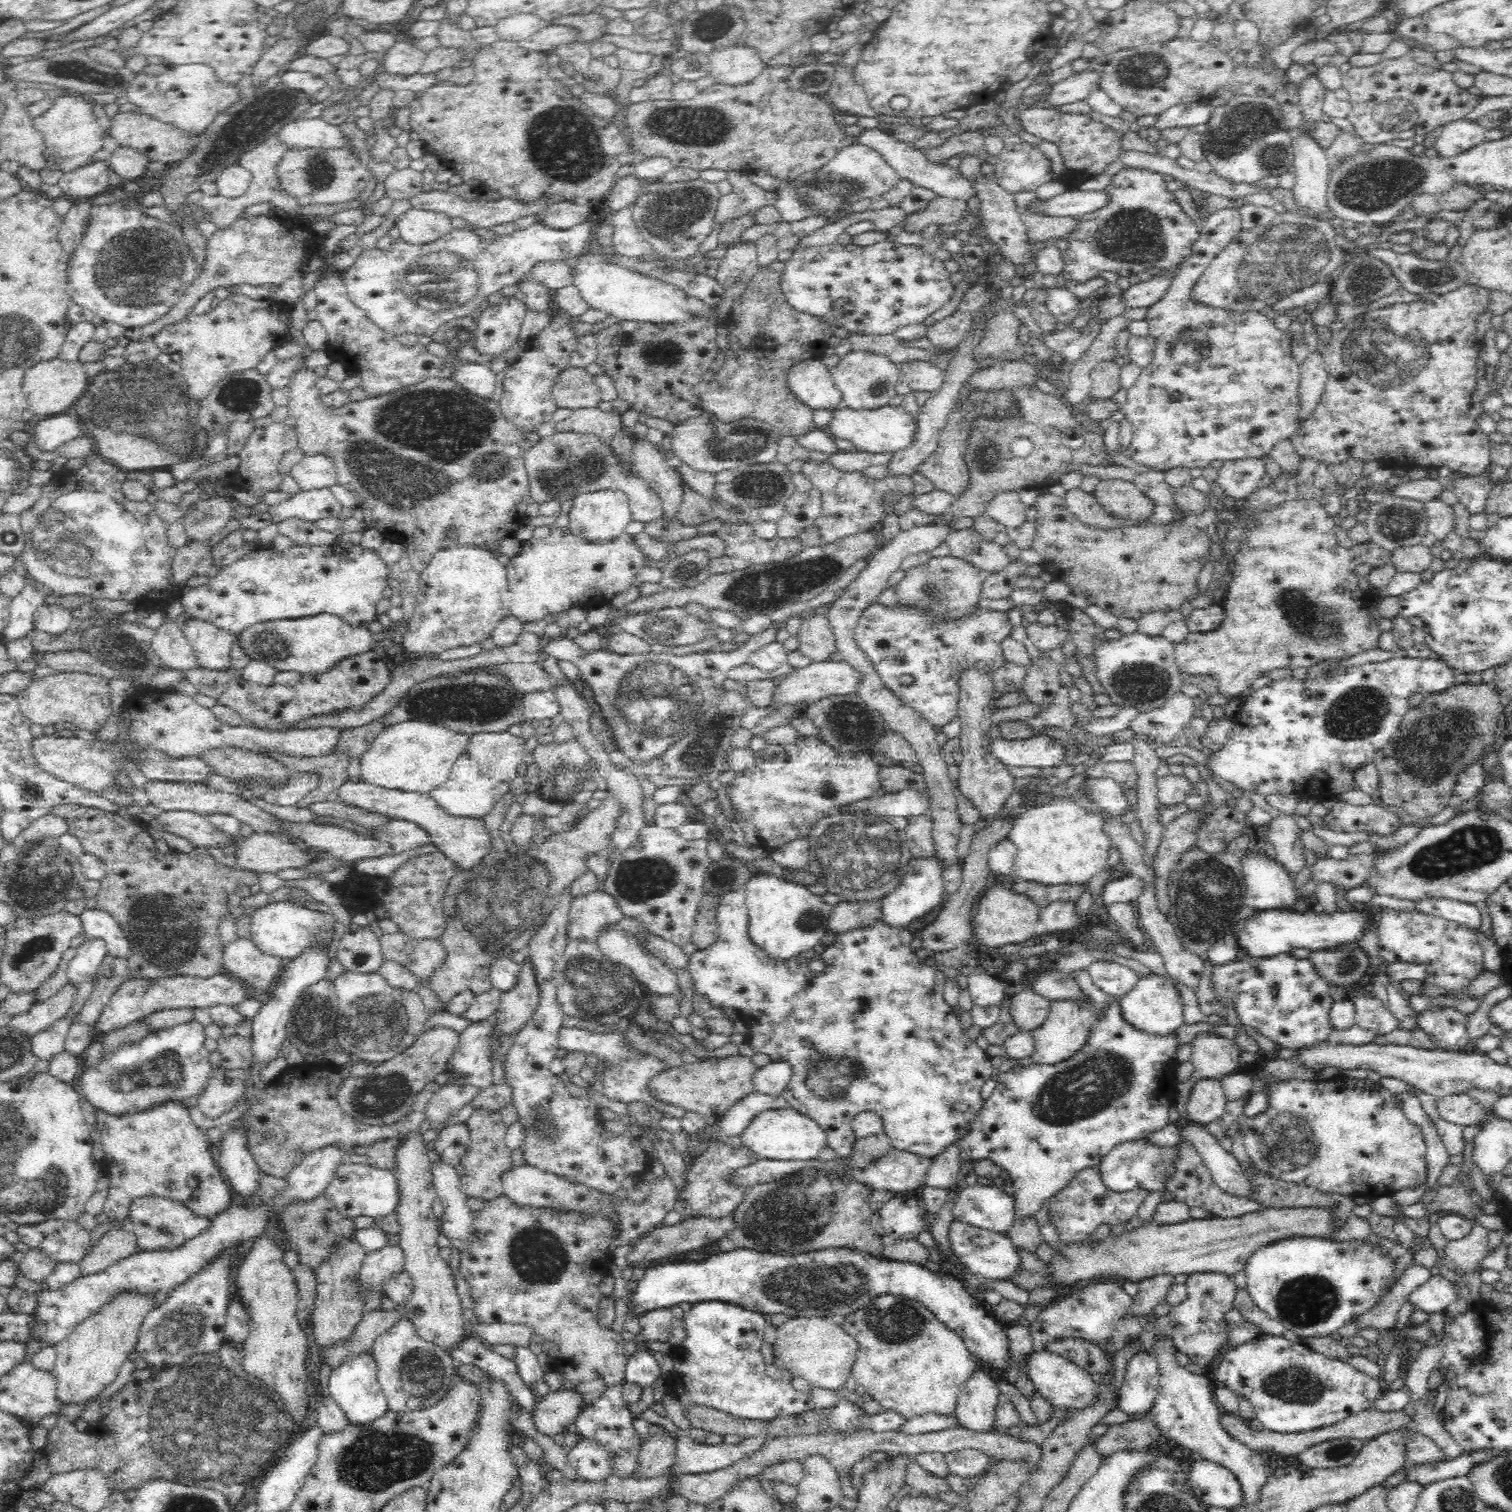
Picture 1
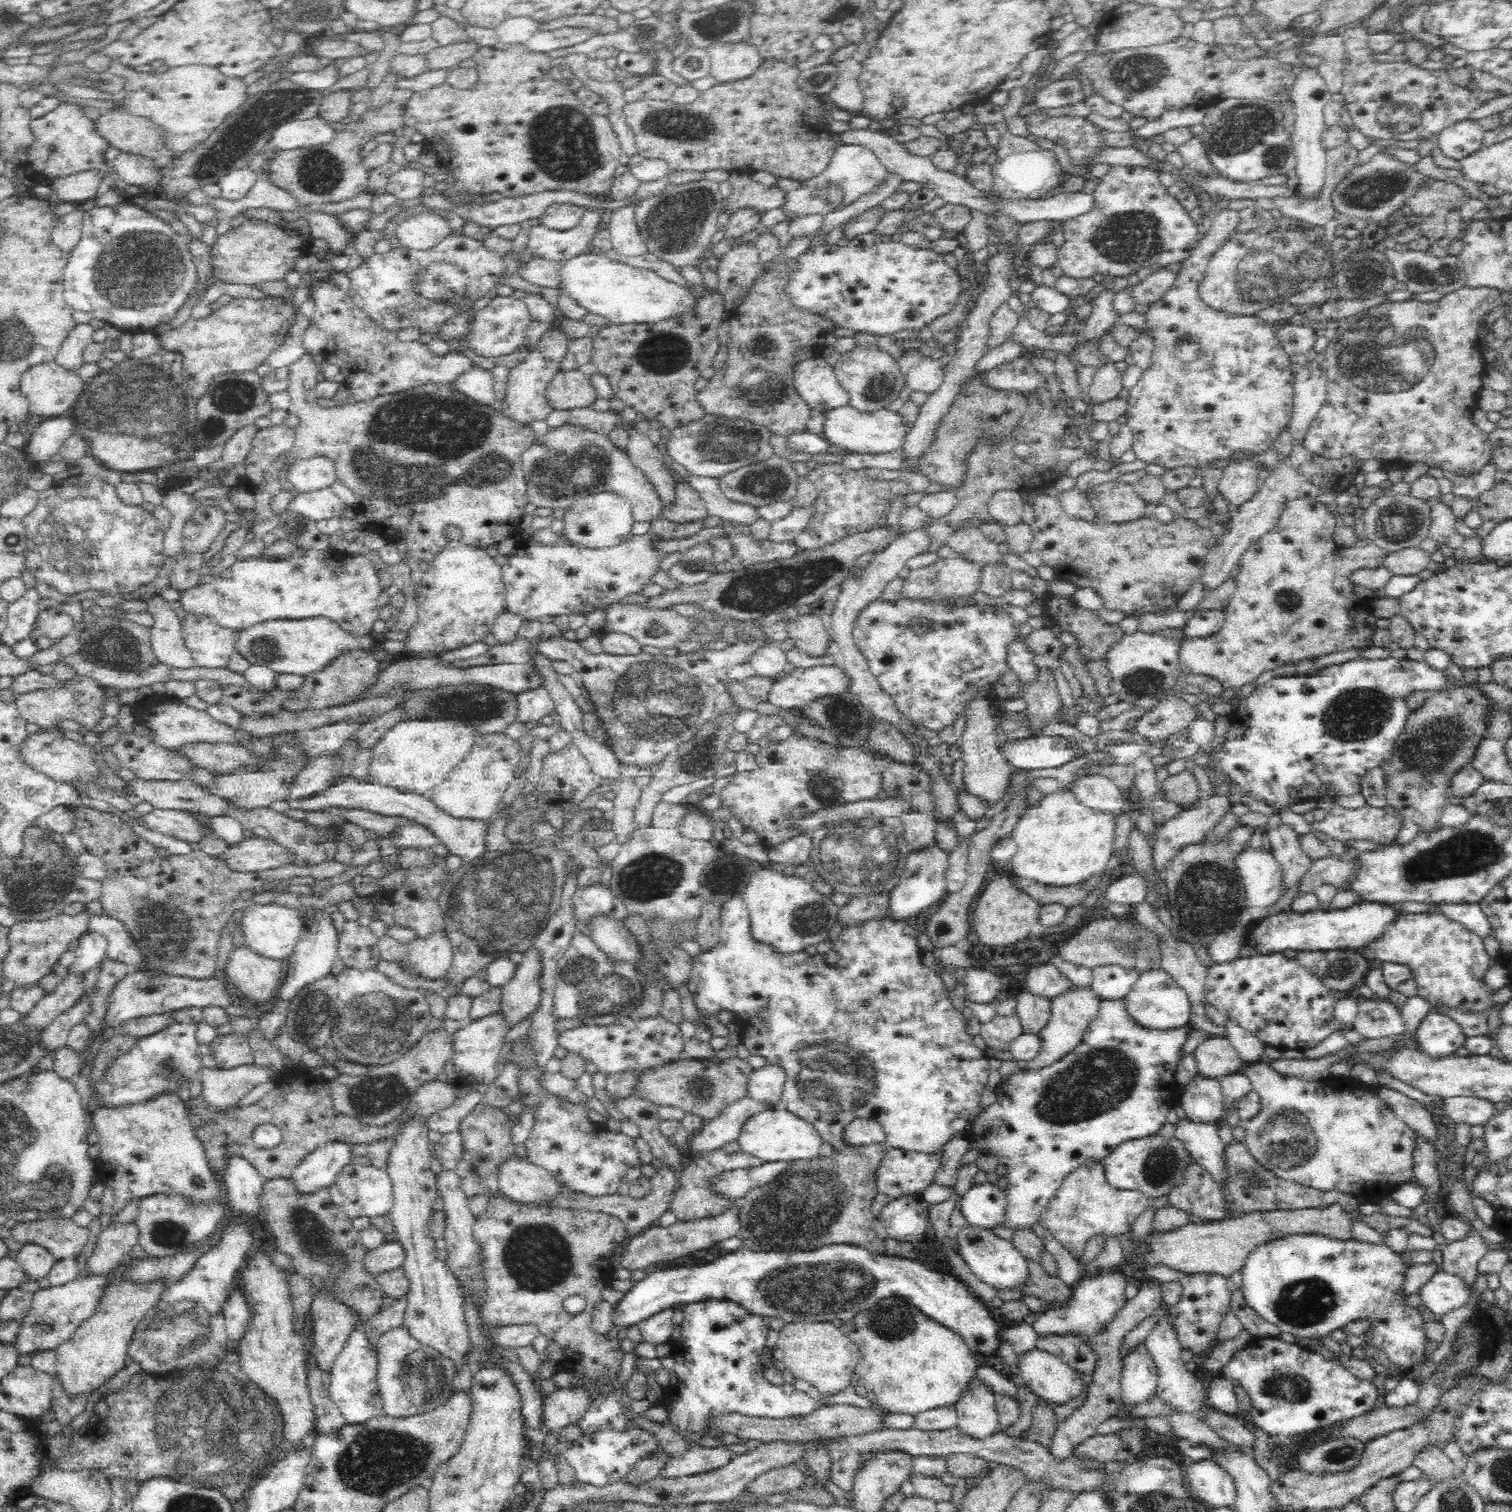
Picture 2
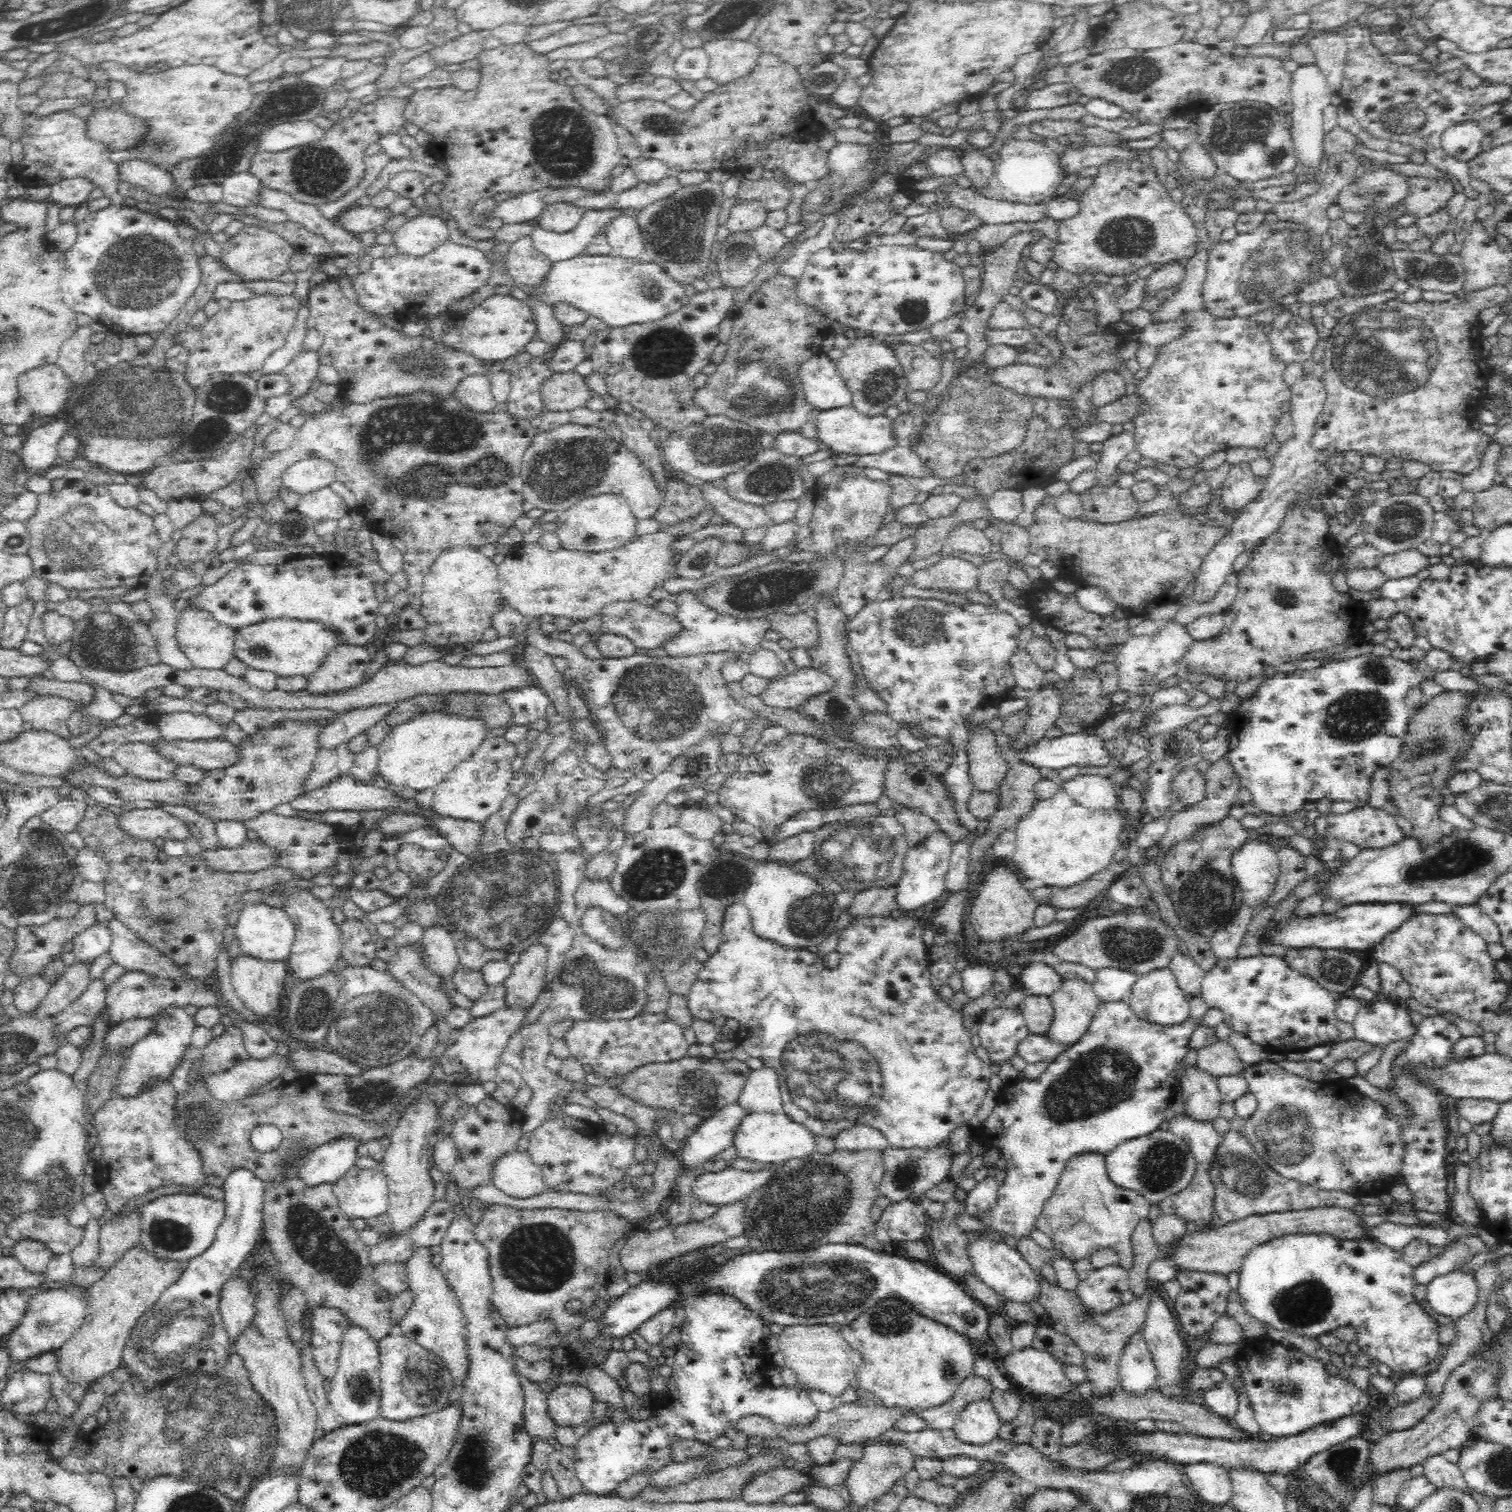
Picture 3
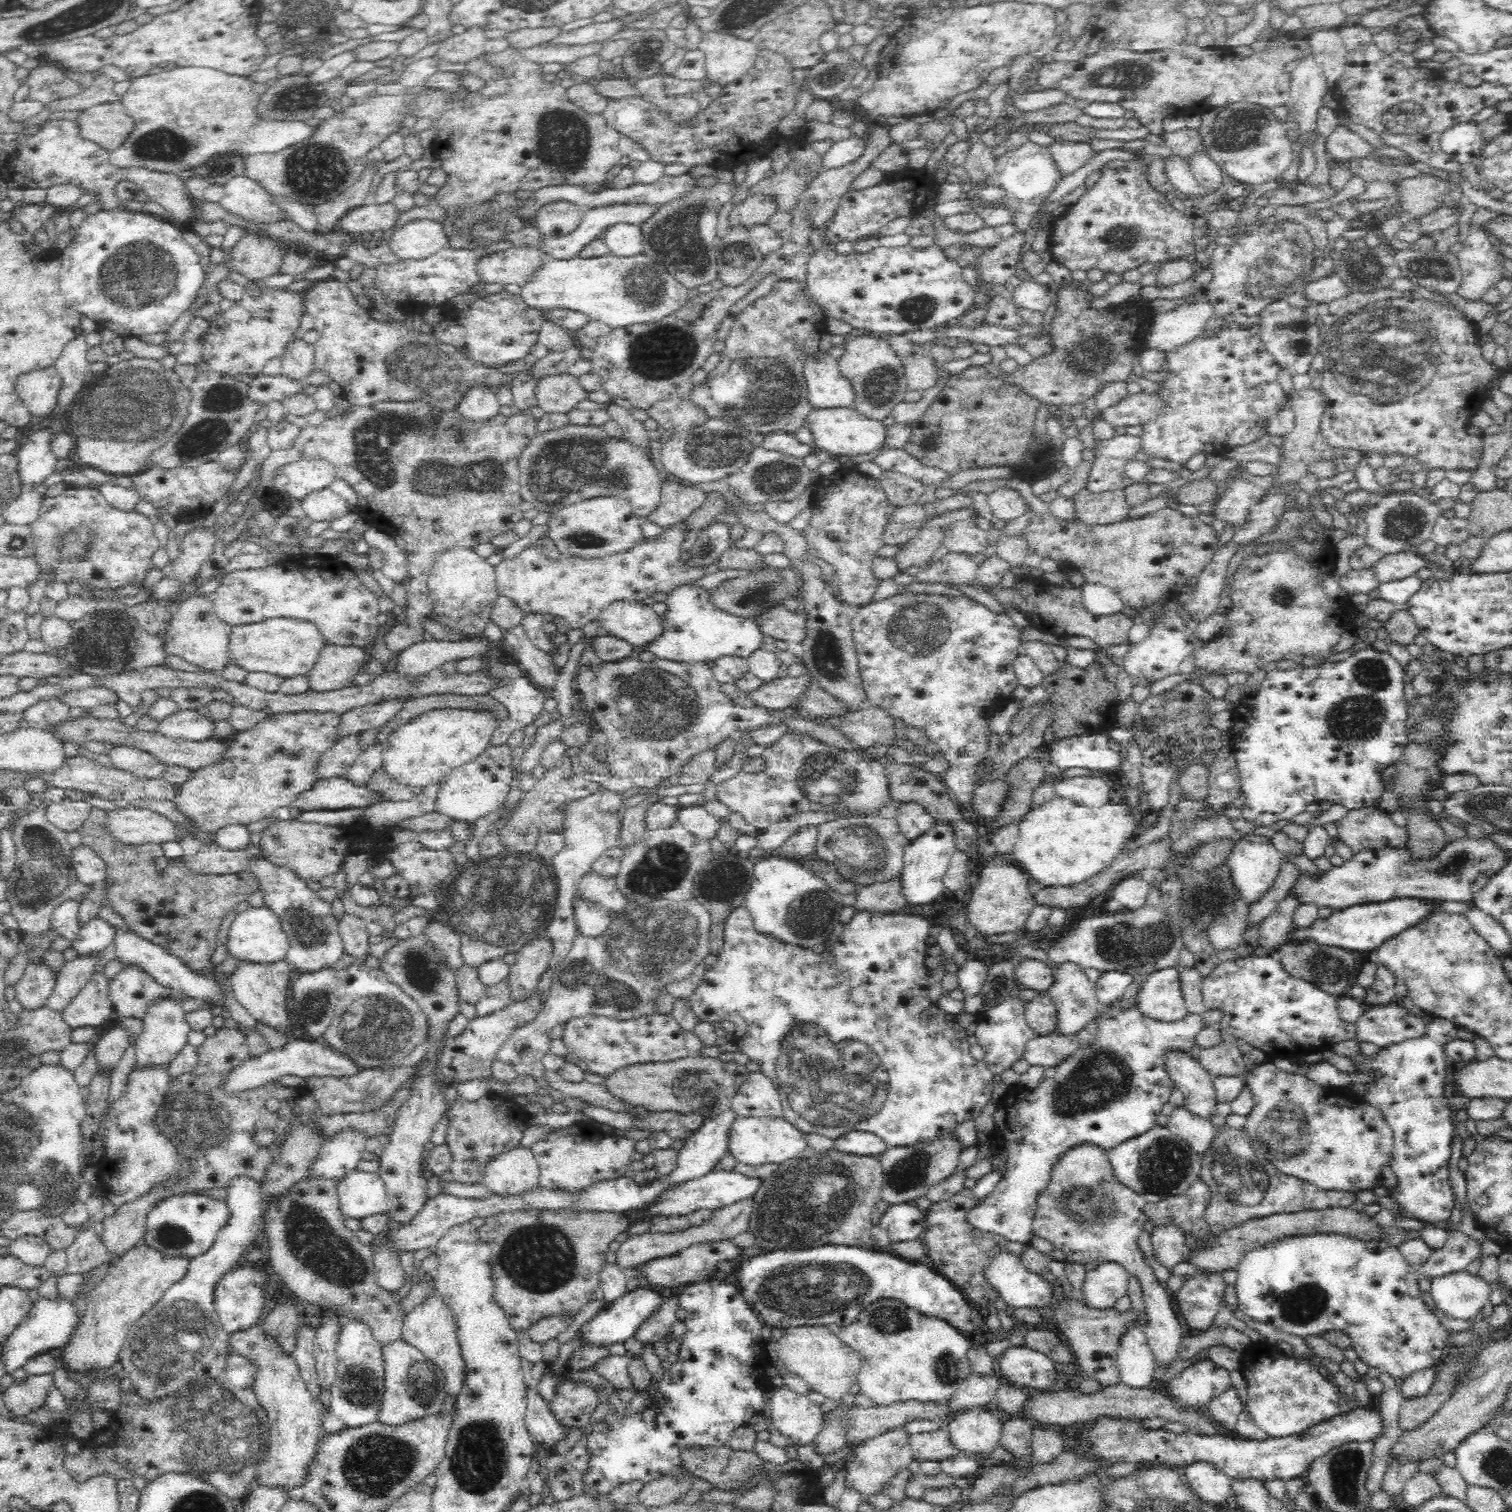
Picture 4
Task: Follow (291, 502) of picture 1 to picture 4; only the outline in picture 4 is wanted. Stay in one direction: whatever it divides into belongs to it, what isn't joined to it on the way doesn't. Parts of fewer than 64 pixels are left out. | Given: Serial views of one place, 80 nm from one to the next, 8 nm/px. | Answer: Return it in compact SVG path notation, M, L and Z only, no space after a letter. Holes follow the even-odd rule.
M329 487L311 493L301 501L305 516L312 521L334 522L351 510Z

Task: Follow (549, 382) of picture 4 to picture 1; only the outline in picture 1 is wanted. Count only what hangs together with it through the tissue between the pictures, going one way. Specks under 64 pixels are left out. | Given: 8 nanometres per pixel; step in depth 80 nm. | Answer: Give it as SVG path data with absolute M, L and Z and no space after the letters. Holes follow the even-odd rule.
M568 367L563 370L553 386L553 395L560 408L580 410L583 408L596 408L601 400L601 388L595 383L595 376L588 373L584 368Z

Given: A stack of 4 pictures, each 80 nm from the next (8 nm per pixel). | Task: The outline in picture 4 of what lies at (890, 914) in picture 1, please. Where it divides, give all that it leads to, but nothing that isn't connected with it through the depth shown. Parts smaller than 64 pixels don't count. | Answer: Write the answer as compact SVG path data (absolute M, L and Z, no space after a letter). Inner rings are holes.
M937 823L934 828L925 832L919 839L907 843L903 854L903 869L900 876L900 893L906 906L928 905L944 892L944 875L949 869L949 860L957 846L954 844L952 831Z

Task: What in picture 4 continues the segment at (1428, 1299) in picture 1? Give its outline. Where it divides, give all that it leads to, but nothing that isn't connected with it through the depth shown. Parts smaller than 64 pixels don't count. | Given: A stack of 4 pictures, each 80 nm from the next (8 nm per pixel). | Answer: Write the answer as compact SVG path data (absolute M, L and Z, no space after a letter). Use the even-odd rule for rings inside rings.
M1464 1270L1433 1278L1429 1292L1440 1312L1450 1318L1469 1320L1480 1315L1490 1291L1480 1277Z

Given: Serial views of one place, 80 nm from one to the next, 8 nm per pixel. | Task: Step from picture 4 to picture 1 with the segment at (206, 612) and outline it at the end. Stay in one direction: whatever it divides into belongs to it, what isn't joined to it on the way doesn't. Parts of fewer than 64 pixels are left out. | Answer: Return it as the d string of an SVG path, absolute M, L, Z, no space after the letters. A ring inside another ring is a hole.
M190 619L182 627L184 636L192 651L196 655L197 665L212 670L222 670L226 666L231 666L230 651L235 635L218 628L216 625L198 619Z

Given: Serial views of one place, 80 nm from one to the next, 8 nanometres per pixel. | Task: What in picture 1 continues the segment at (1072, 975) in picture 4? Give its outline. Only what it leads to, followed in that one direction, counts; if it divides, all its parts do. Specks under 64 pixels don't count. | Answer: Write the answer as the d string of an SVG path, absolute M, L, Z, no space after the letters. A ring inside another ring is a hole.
M1051 1001L1051 1009L1046 1020L1028 1031L1033 1041L1033 1054L1031 1058L1036 1064L1058 1064L1073 1058L1087 1047L1092 1038L1091 1032L1095 1026L1096 1017L1090 1009L1082 1007L1072 1001Z

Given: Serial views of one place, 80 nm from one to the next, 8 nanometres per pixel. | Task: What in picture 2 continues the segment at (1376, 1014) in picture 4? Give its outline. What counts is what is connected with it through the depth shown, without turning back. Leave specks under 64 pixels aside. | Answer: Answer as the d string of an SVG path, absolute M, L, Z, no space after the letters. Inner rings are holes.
M1357 997L1357 1015L1352 1026L1364 1039L1378 1039L1404 1031L1404 1022L1396 1007L1376 998Z

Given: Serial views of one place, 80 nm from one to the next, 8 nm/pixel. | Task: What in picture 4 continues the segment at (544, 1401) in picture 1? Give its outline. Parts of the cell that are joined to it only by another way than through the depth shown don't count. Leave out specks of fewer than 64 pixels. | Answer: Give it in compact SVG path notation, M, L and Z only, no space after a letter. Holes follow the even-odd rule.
M558 1381L556 1393L549 1402L549 1410L554 1419L562 1426L569 1428L584 1428L588 1426L590 1417L601 1404L597 1393L586 1384L580 1382Z

